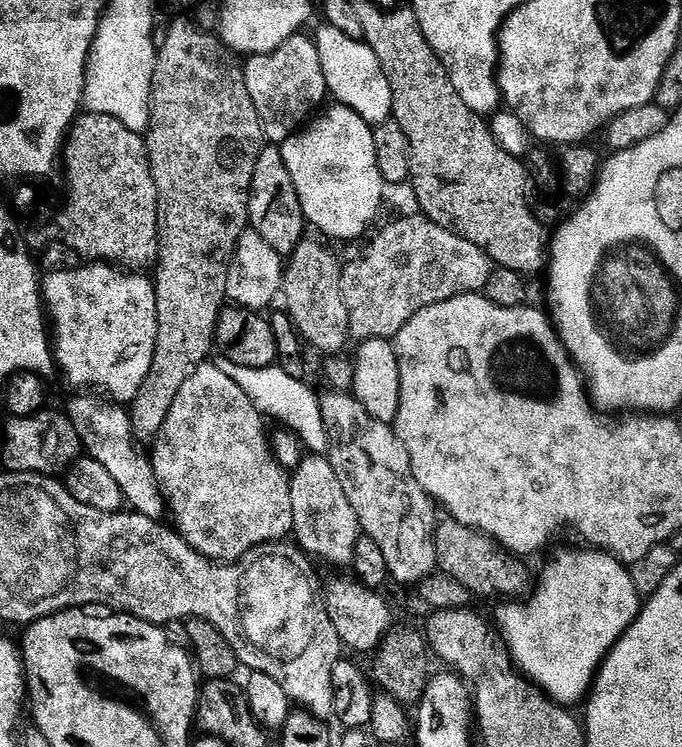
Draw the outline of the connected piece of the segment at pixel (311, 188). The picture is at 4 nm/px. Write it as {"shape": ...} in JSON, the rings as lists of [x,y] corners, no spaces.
{"shape":[[[336,102],[332,106],[333,108],[326,109],[321,116],[313,115],[303,127],[280,144],[279,149],[286,162],[286,170],[290,170],[294,190],[298,190],[298,202],[304,211],[305,221],[311,227],[313,224],[321,232],[321,237],[356,240],[375,222],[376,215],[380,212],[380,203],[384,200],[386,185],[379,173],[374,128],[345,105]]]}

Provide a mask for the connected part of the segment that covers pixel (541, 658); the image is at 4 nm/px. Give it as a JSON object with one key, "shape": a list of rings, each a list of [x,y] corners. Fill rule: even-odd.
{"shape":[[[572,548],[569,552],[558,553],[549,562],[548,572],[541,574],[540,585],[531,589],[527,599],[501,603],[504,605],[496,612],[496,620],[500,623],[499,635],[519,671],[548,699],[561,706],[573,706],[580,699],[581,703],[589,695],[596,673],[608,657],[609,650],[635,622],[642,607],[642,597],[635,590],[629,569],[603,550],[587,551]]]}

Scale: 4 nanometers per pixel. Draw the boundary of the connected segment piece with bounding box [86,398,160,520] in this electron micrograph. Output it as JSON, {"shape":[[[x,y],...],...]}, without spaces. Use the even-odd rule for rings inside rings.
{"shape":[[[100,398],[100,428],[94,428],[96,444],[86,450],[87,455],[105,467],[110,476],[118,482],[124,494],[125,503],[133,510],[151,520],[157,519],[156,502],[160,500],[160,492],[153,474],[151,461],[144,459],[134,448],[136,439],[132,433],[131,413],[123,406]]]}

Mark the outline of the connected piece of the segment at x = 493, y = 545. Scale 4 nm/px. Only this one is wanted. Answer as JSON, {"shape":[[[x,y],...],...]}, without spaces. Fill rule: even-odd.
{"shape":[[[444,518],[434,529],[434,539],[439,571],[466,586],[469,593],[492,596],[497,592],[504,596],[500,598],[520,598],[529,591],[528,568],[524,565],[527,563],[521,557],[507,552],[492,537],[477,532],[474,528],[467,528],[465,524],[451,518]]]}

